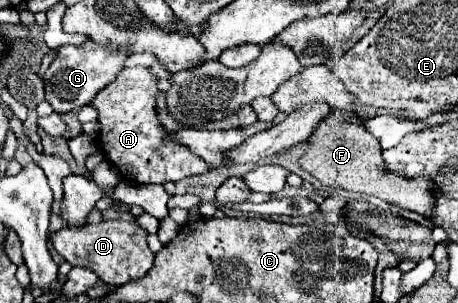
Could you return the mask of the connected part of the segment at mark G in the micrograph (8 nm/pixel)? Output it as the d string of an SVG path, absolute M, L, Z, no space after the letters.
M87 39L83 45L65 45L57 49L57 57L49 65L43 81L45 81L45 101L53 107L55 113L69 113L75 107L83 107L91 103L93 95L105 87L105 83L111 83L113 77L121 71L121 65L127 57L125 49L109 51L107 47L97 47L91 39Z

